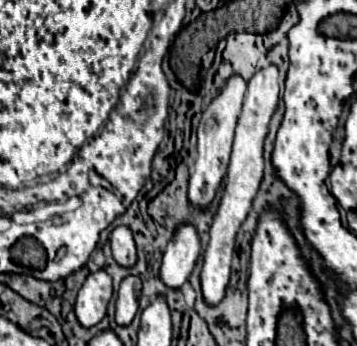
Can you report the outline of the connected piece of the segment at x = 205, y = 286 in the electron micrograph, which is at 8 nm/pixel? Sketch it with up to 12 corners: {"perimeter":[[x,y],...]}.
{"perimeter":[[278,66],[250,82],[220,208],[204,252],[202,296],[226,296],[234,238],[264,174],[280,102]]}

